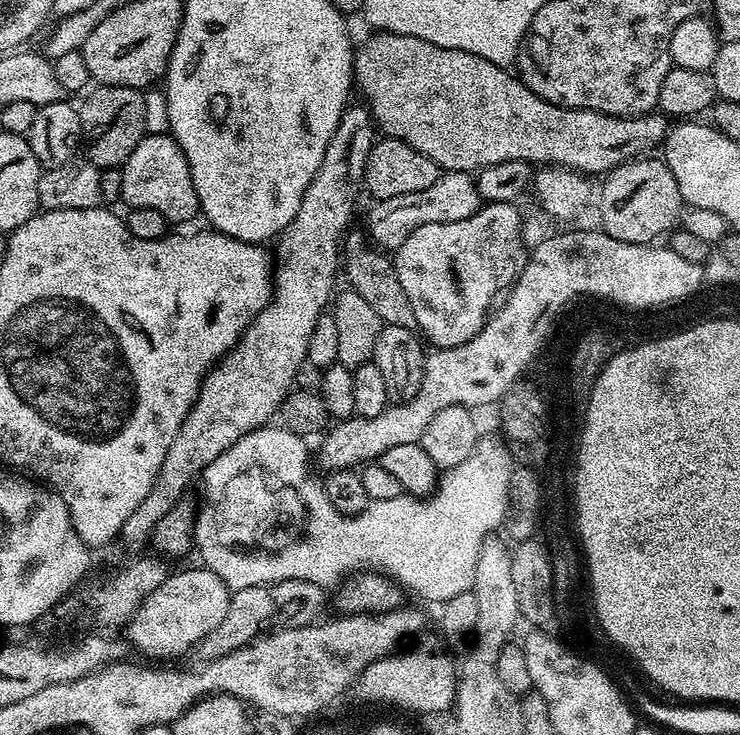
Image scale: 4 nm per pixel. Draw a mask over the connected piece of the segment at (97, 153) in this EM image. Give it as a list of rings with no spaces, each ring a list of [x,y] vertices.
[[[106,84],[93,87],[84,98],[84,101],[79,101],[78,107],[82,148],[85,153],[88,151],[88,163],[101,170],[120,168],[130,158],[134,146],[138,146],[140,139],[146,135],[144,92],[139,88]]]

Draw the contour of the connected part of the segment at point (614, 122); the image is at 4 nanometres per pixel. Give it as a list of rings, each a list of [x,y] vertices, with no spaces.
[[[377,31],[375,34],[372,34],[372,37],[365,42],[364,45],[357,47],[354,52],[354,59],[352,61],[352,70],[354,73],[354,84],[364,97],[362,97],[363,103],[366,105],[369,112],[372,114],[372,119],[379,131],[383,133],[385,137],[391,138],[393,140],[401,140],[406,142],[410,146],[414,146],[414,150],[418,150],[418,154],[426,154],[426,158],[430,158],[435,162],[438,167],[445,172],[470,172],[477,173],[481,168],[489,168],[494,166],[498,162],[510,162],[511,160],[526,160],[531,162],[536,166],[559,166],[561,168],[571,168],[573,172],[579,172],[581,174],[589,174],[588,172],[600,172],[599,174],[607,174],[612,171],[613,168],[617,168],[619,164],[627,164],[629,160],[639,157],[641,154],[647,153],[644,152],[647,148],[652,148],[655,146],[663,145],[664,138],[668,134],[668,129],[670,127],[669,117],[663,114],[649,114],[646,116],[611,116],[610,114],[602,114],[601,112],[595,112],[594,110],[586,110],[585,108],[561,108],[559,104],[551,104],[546,102],[541,98],[541,96],[536,96],[530,91],[530,89],[525,86],[520,81],[519,75],[513,74],[507,68],[499,68],[494,66],[494,62],[486,62],[486,58],[478,58],[478,54],[470,54],[466,50],[454,50],[453,48],[443,48],[442,46],[434,46],[434,42],[426,42],[422,38],[414,38],[413,36],[407,36],[406,34],[396,34],[394,32],[381,32]]]

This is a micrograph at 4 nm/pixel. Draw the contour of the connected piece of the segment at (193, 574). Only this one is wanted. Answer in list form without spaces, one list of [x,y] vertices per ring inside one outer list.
[[[203,566],[188,568],[185,572],[173,571],[154,590],[148,598],[138,606],[132,619],[126,625],[127,639],[131,647],[148,656],[157,656],[160,662],[168,662],[171,656],[180,656],[197,647],[200,641],[207,638],[210,633],[226,618],[230,589],[214,574]]]

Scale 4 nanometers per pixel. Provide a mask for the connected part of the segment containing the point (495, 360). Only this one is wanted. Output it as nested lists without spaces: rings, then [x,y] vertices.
[[[603,230],[595,231],[560,232],[557,236],[546,237],[533,252],[531,249],[524,261],[524,269],[520,271],[519,278],[512,285],[512,291],[503,304],[489,316],[484,323],[484,329],[474,334],[474,338],[470,338],[470,342],[462,346],[436,348],[425,355],[422,382],[414,398],[389,403],[388,408],[374,418],[355,415],[351,420],[341,420],[335,425],[336,429],[333,427],[323,437],[325,440],[320,444],[320,464],[324,470],[355,469],[357,466],[379,461],[380,456],[386,454],[386,450],[391,450],[393,446],[419,444],[434,414],[438,414],[438,410],[446,410],[446,406],[462,406],[479,410],[487,404],[495,405],[508,381],[512,380],[516,372],[523,368],[524,362],[532,352],[535,352],[536,343],[539,343],[540,337],[544,336],[549,317],[556,311],[557,305],[565,301],[565,297],[572,296],[575,292],[600,292],[624,303],[654,304],[662,300],[676,299],[676,296],[686,292],[693,292],[693,289],[697,289],[705,279],[705,269],[701,265],[685,262],[679,254],[674,254],[674,250],[666,246],[656,242],[651,244],[622,242],[618,238],[610,238],[610,234],[606,234]]]

